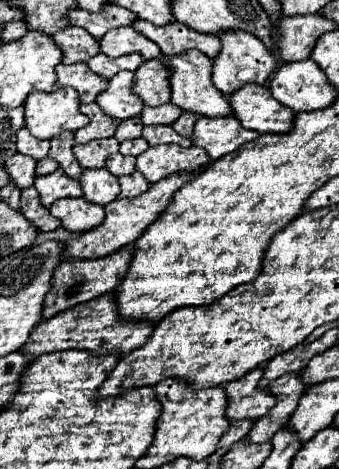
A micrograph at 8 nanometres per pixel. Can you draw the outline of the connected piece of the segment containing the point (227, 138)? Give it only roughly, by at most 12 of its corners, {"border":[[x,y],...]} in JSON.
{"border":[[199,116],[193,146],[211,160],[257,138],[235,116]]}

